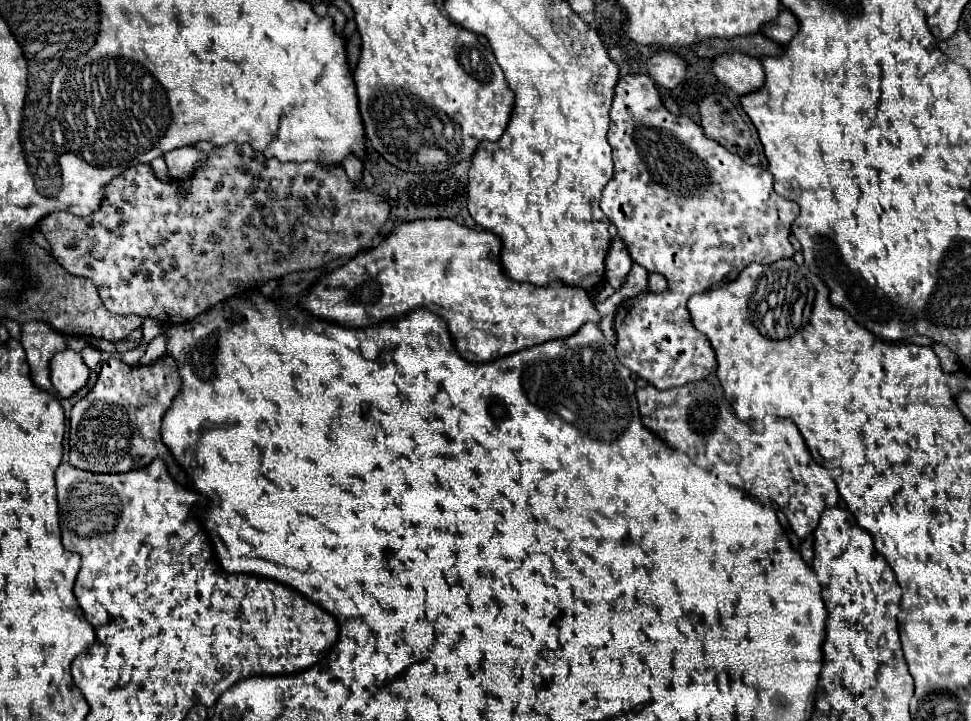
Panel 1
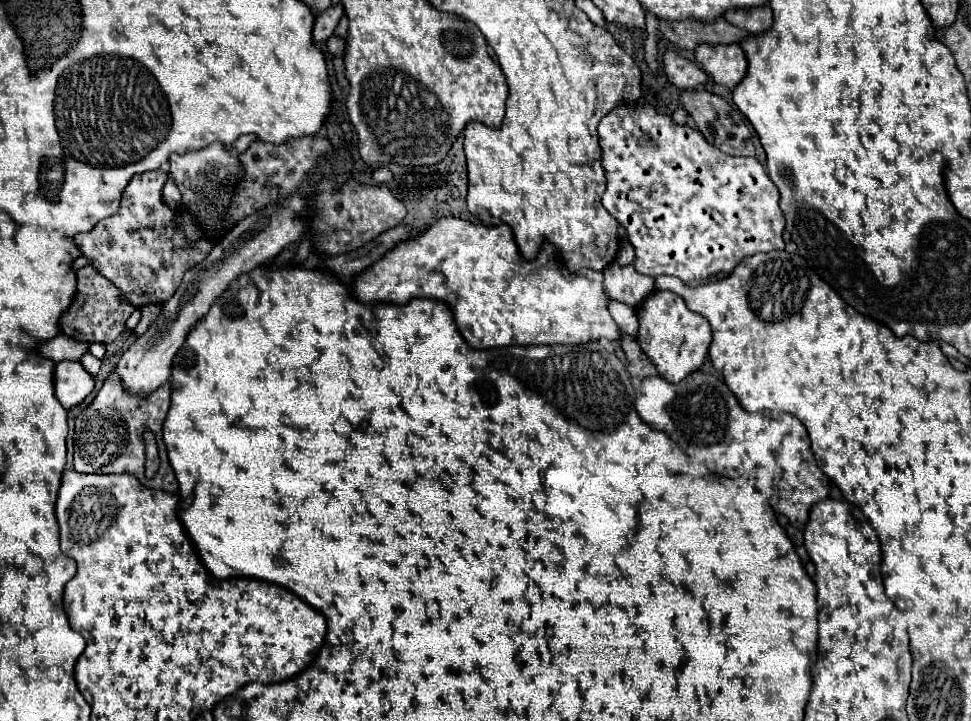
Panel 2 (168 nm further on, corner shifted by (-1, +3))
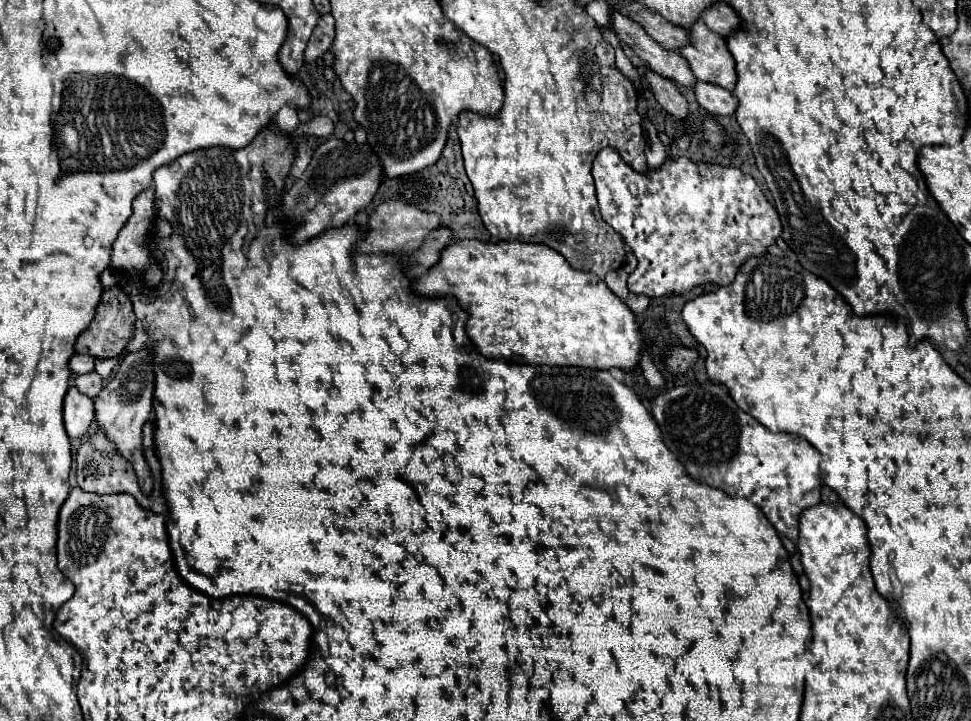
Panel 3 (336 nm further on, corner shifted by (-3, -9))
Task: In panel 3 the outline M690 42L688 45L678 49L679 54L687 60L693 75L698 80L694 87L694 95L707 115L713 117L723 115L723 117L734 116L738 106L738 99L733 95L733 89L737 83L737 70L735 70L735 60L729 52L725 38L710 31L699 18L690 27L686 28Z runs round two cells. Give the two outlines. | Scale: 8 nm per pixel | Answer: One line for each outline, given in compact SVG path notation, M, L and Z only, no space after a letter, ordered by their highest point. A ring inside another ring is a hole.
M701 18L687 27L686 31L690 42L678 52L687 60L695 78L733 92L737 83L737 70L725 38L710 31Z
M698 81L694 92L698 105L706 111L707 115L729 117L736 113L738 99L734 97L732 91L719 87L719 85Z

